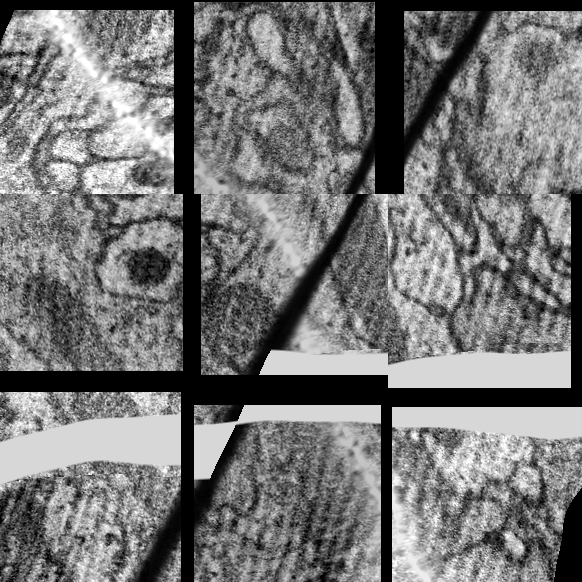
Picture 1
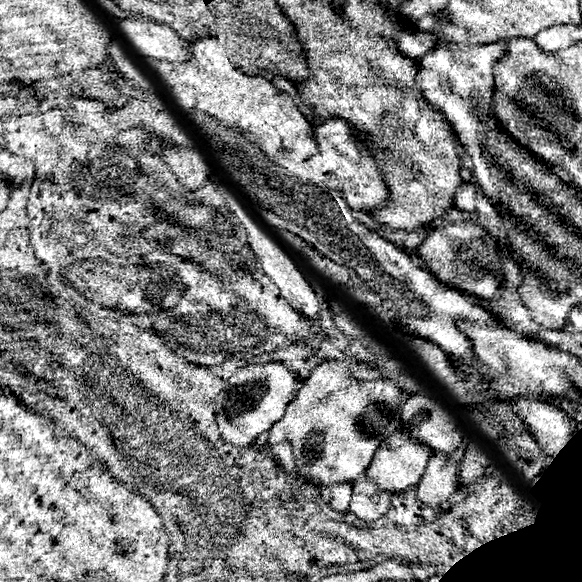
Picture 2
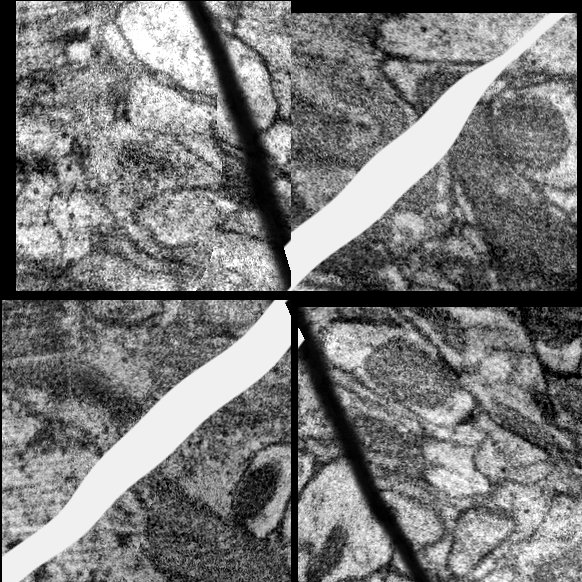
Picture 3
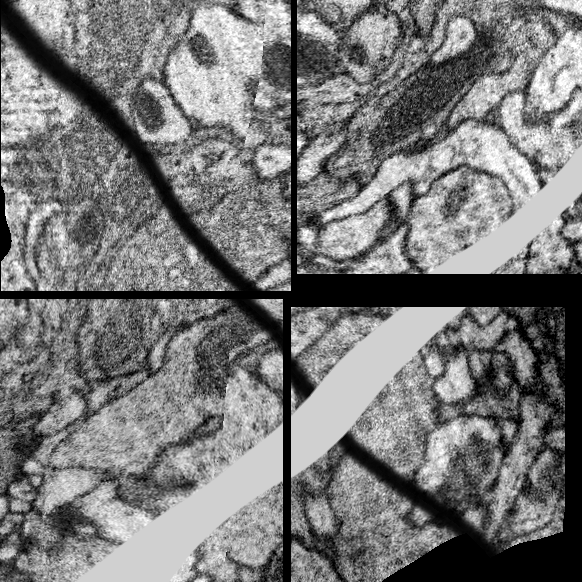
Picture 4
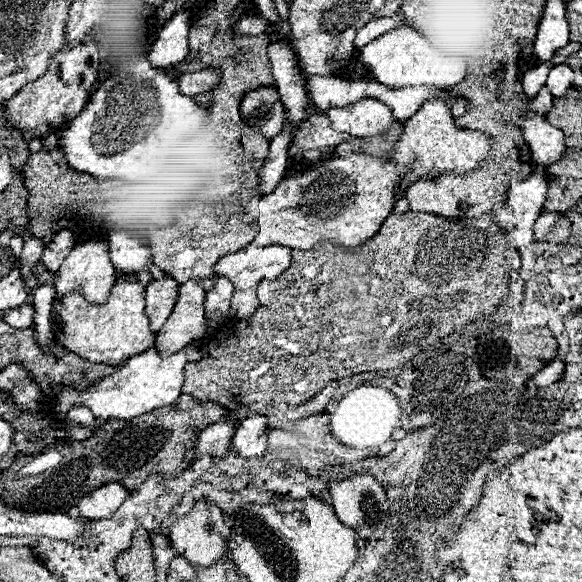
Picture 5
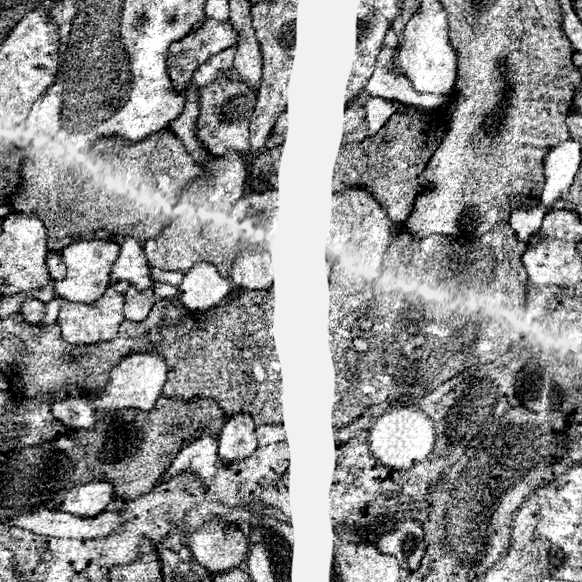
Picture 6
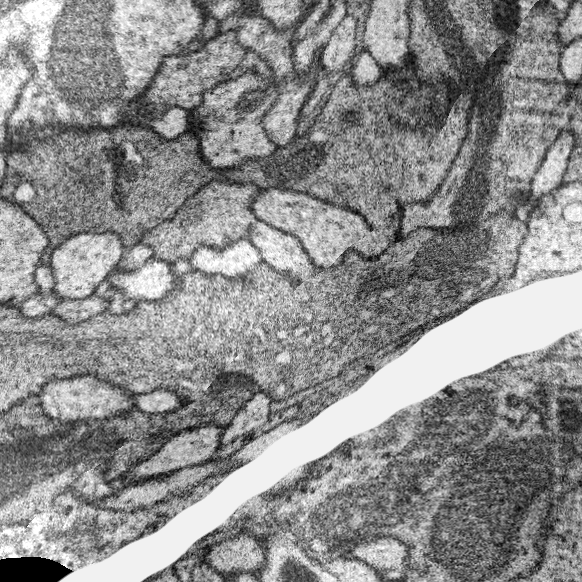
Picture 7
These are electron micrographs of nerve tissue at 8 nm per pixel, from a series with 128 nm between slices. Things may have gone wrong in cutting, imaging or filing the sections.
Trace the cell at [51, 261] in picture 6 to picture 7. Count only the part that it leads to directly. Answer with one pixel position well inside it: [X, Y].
[44, 274]

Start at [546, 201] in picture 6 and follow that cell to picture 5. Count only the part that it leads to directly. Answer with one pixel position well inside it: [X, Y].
[546, 142]

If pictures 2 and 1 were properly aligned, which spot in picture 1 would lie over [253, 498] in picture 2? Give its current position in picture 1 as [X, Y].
[23, 219]

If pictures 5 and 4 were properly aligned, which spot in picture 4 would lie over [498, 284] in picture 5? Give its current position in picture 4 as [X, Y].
[77, 315]

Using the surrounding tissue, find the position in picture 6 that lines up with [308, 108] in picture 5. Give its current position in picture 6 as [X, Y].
[275, 117]

